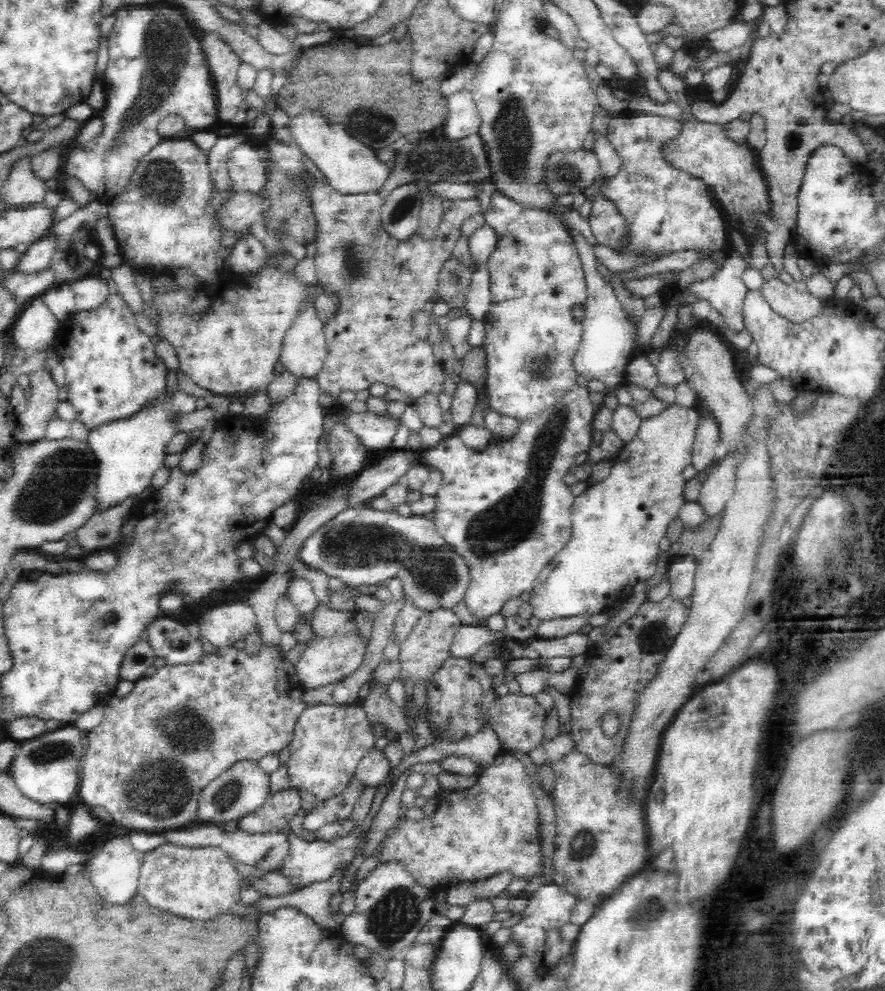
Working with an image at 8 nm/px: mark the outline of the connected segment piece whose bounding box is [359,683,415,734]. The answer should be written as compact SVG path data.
M374 684L368 692L368 696L359 702L361 708L366 712L368 721L375 724L381 722L386 730L398 734L402 732L414 732L415 728L409 728L408 719L403 710L399 708L388 695L388 684Z

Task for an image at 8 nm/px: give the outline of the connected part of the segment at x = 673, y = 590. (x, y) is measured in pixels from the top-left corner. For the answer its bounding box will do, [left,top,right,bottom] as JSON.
[667,555,698,600]

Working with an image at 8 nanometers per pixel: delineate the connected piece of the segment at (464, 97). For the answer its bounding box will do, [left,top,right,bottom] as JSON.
[444,88,481,140]

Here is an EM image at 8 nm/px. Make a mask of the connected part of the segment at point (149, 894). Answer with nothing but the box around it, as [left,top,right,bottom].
[138,843,240,920]

